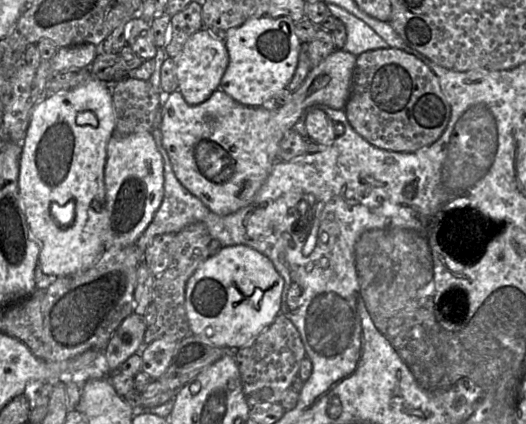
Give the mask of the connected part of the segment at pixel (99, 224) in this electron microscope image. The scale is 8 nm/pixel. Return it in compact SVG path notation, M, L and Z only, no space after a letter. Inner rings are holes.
M93 76L88 78L85 82L79 86L72 88L65 92L58 92L56 94L47 94L42 98L33 108L28 127L26 129L25 137L22 142L22 151L19 164L19 195L23 211L25 213L26 221L33 236L36 238L38 245L40 246L39 253L39 265L42 271L49 276L62 277L79 272L83 272L93 266L101 256L104 250L104 232L107 228L107 209L105 200L105 185L104 185L104 168L106 162L107 143L109 139L115 133L114 122L114 109L112 92L110 85L104 81L101 81ZM73 200L75 202L75 215L73 222L68 227L61 227L51 216L50 206L52 203L57 203L60 206L64 206L68 201Z

